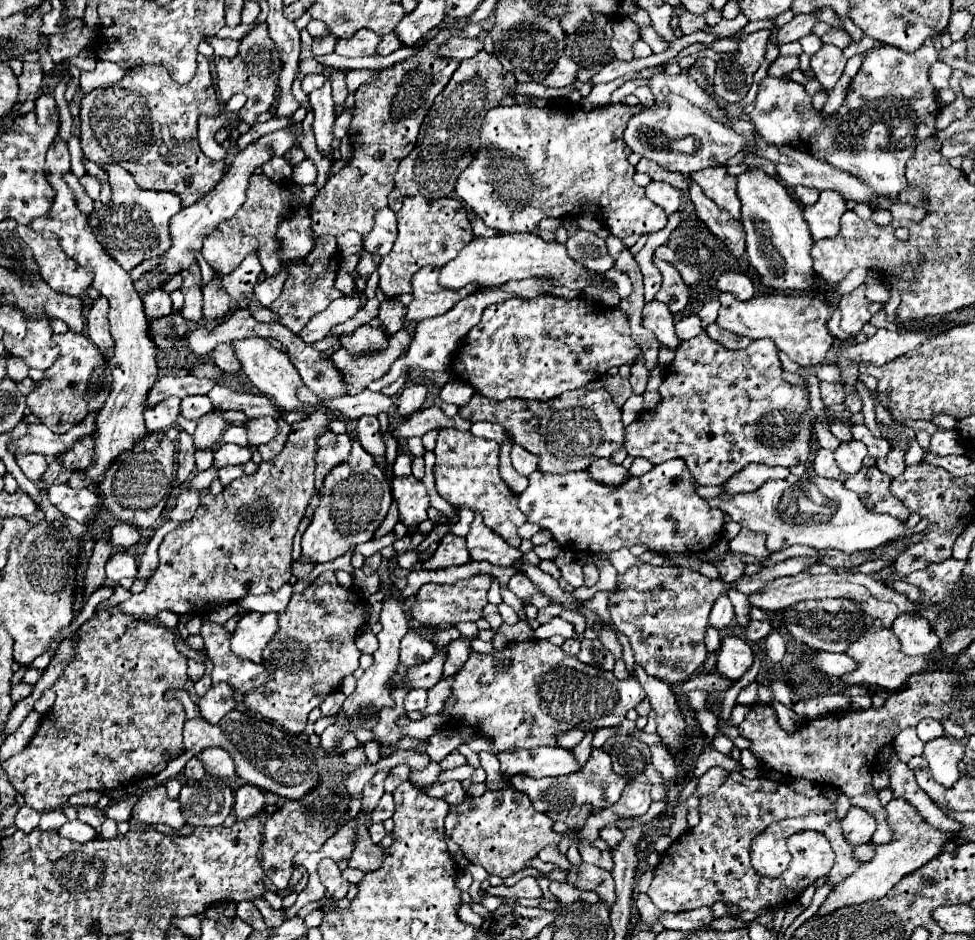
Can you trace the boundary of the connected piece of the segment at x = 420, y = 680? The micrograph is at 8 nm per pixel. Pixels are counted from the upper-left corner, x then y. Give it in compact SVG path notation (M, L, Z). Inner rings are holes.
M435 654L429 662L425 662L425 666L413 666L413 670L407 670L407 676L401 678L397 676L397 682L393 682L395 686L399 686L401 682L409 682L413 688L433 688L443 672L443 662L445 658L441 654Z

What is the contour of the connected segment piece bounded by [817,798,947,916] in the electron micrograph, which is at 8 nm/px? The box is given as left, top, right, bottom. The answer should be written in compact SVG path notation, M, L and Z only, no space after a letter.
M895 798L885 806L885 812L887 812L887 824L893 830L891 842L875 844L875 856L869 862L865 862L865 866L861 866L857 872L853 872L849 878L845 878L845 882L839 882L835 886L835 890L821 904L817 916L833 914L835 910L845 908L845 906L855 906L855 904L861 904L861 902L879 900L901 878L905 878L907 874L921 868L925 862L933 860L937 854L941 854L943 844L947 842L945 834L941 834L939 830L933 830L927 822L923 822L923 818L917 812L913 812L909 802L901 802L901 798Z

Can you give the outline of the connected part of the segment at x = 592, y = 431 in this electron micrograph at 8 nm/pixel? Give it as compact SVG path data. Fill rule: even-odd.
M573 390L569 394L561 394L561 398L555 398L553 402L525 402L519 398L509 398L509 402L489 402L487 398L481 398L481 394L475 394L467 406L461 406L459 410L465 410L465 418L471 422L497 422L505 426L507 432L511 432L515 444L523 446L527 452L539 456L539 470L549 474L567 474L577 470L587 470L591 462L597 458L609 458L613 456L625 442L625 426L621 422L621 410L613 404L607 390Z

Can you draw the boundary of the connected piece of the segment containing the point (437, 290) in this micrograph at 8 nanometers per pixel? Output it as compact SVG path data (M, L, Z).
M423 266L413 278L413 302L407 306L405 320L421 322L451 310L465 296L481 290L477 284L469 284L461 290L451 290L439 286L439 268Z

